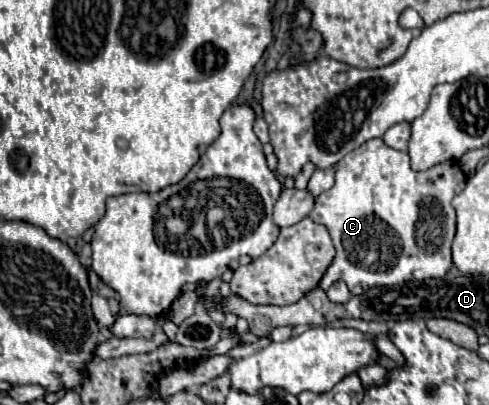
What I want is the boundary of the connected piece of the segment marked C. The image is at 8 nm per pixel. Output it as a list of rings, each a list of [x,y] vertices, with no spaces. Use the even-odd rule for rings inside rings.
[[[380,138],[366,142],[352,150],[336,164],[334,186],[320,194],[314,202],[310,218],[316,224],[324,224],[334,240],[336,258],[320,280],[320,288],[328,290],[334,282],[344,280],[352,294],[364,294],[370,288],[390,288],[410,280],[444,278],[452,268],[450,244],[456,230],[456,214],[450,206],[452,198],[466,186],[466,174],[456,162],[442,162],[424,172],[414,172],[408,164],[408,154],[388,148]]]

